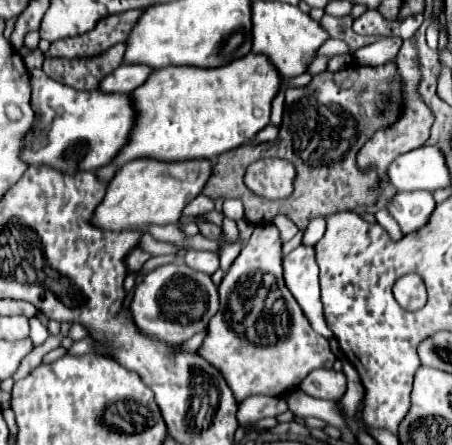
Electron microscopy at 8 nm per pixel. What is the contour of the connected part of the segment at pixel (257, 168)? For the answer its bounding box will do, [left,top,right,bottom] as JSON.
[244,159,296,199]

